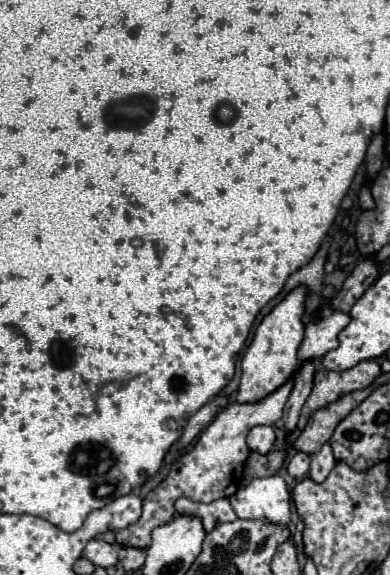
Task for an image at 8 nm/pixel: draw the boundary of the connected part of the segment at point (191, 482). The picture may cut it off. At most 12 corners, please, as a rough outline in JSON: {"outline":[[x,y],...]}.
{"outline":[[294,375],[262,401],[228,404],[120,529],[146,549],[174,501],[234,495],[254,425],[274,425]]}

